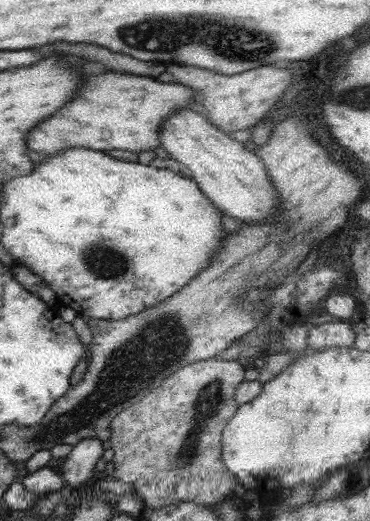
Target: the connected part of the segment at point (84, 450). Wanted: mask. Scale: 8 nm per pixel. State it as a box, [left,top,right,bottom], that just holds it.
[61,438,103,486]

